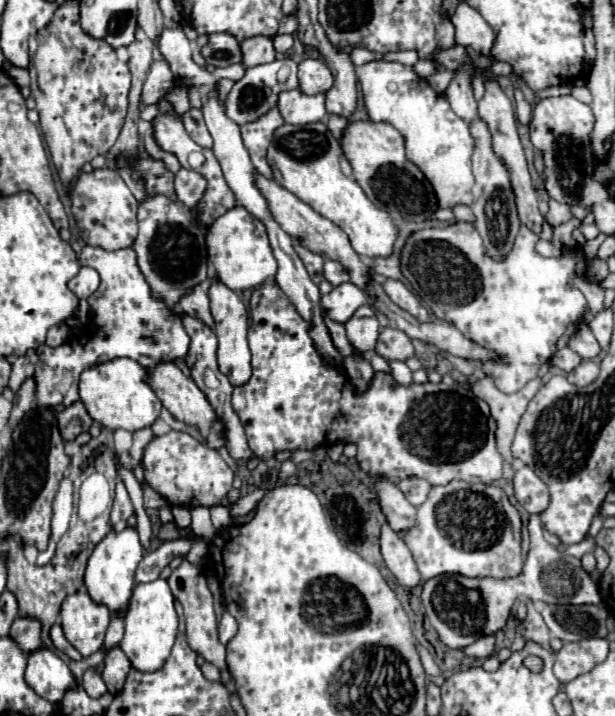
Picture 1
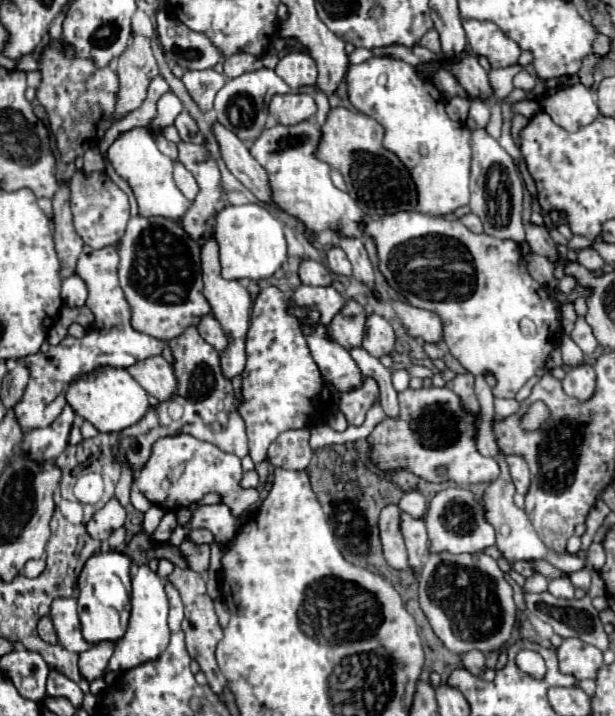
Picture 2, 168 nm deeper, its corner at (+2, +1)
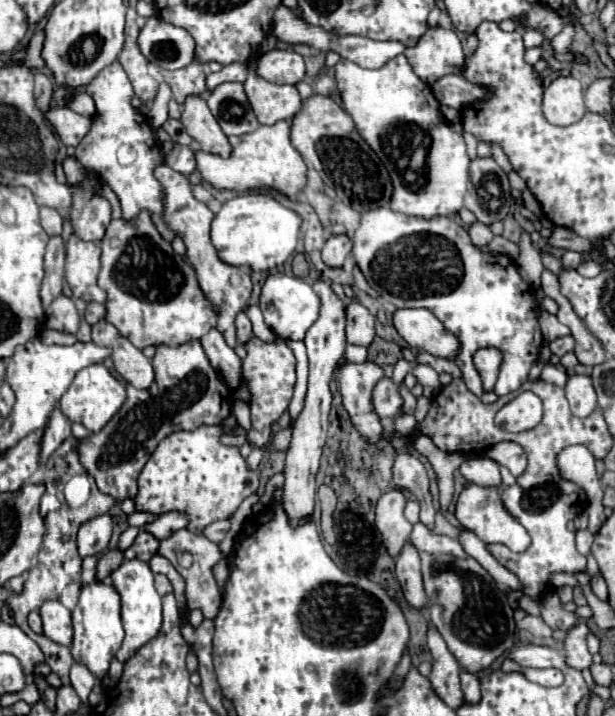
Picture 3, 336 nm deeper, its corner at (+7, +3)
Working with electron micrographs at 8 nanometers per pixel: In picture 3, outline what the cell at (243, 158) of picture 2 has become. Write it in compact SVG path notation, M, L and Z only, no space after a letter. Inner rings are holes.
M189 95L183 103L183 113L179 117L187 133L201 145L207 153L217 153L221 157L229 157L231 145L227 135L221 131L217 119L207 107L207 101L199 95Z

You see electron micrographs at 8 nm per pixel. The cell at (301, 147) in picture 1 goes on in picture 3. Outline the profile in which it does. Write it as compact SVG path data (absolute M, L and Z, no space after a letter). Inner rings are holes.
M277 121L275 125L259 125L255 131L245 133L241 137L229 137L231 143L231 155L225 159L215 153L207 151L195 151L197 171L201 173L201 179L215 189L231 189L231 191L249 191L249 189L261 189L261 187L273 187L281 193L285 193L291 199L297 199L297 193L305 187L305 173L307 165L293 149L289 141L289 123Z

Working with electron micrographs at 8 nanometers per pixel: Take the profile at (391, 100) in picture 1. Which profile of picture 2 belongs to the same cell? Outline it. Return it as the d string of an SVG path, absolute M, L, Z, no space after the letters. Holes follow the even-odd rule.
M372 57L360 65L352 65L348 75L348 95L350 103L364 115L376 119L386 129L384 147L394 151L398 159L406 165L410 175L414 175L414 183L418 187L418 211L426 215L448 215L454 213L458 207L468 205L470 199L470 129L448 117L446 113L446 99L442 93L422 79L416 69L400 59L388 57Z

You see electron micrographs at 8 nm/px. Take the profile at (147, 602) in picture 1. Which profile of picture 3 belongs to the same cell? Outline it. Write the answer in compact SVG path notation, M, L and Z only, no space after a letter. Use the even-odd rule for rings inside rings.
M133 559L123 561L119 569L111 573L111 585L121 597L121 621L125 629L125 639L117 651L119 661L127 661L145 641L153 639L161 629L161 595L153 587L153 571L149 569L149 563Z

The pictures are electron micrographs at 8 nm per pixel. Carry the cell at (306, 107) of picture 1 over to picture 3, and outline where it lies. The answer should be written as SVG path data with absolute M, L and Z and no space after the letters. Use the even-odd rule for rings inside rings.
M253 57L249 64L249 77L243 83L253 113L259 123L273 125L281 119L289 121L297 109L301 109L301 97L295 85L277 85L265 81L256 73L257 57Z

